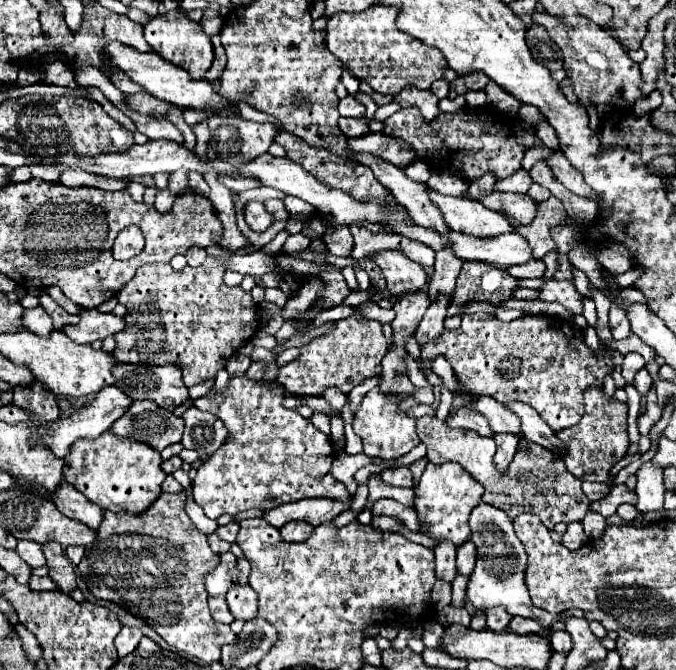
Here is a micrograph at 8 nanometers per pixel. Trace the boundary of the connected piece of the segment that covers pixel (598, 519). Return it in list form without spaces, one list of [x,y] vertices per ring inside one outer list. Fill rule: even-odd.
[[[589,512],[585,518],[583,518],[583,528],[585,528],[585,534],[587,536],[591,536],[591,538],[599,538],[603,532],[605,532],[605,528],[607,528],[607,520],[601,516],[601,514],[593,514],[593,512]]]

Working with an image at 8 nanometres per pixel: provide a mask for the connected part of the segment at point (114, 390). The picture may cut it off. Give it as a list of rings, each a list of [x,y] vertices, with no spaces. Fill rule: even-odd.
[[[105,386],[103,390],[99,390],[97,398],[93,398],[91,402],[87,402],[85,406],[81,406],[75,414],[71,414],[67,418],[59,418],[57,422],[53,422],[49,432],[45,428],[37,428],[37,434],[53,450],[53,454],[57,458],[65,458],[65,454],[69,454],[69,448],[71,448],[71,444],[75,440],[79,440],[79,438],[97,438],[99,434],[103,434],[105,430],[109,430],[111,424],[129,410],[131,402],[133,400],[125,392],[121,392],[117,386]]]

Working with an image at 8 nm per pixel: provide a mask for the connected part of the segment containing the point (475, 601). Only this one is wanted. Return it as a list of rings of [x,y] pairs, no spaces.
[[[481,502],[469,518],[471,524],[471,540],[477,548],[477,566],[473,574],[469,576],[467,584],[467,598],[475,608],[489,610],[493,606],[505,606],[505,610],[511,616],[523,616],[533,618],[545,628],[551,628],[557,622],[557,614],[549,614],[541,608],[535,608],[529,600],[529,592],[525,586],[525,566],[527,566],[527,554],[515,536],[513,524],[509,516],[503,510],[495,510],[495,506]]]

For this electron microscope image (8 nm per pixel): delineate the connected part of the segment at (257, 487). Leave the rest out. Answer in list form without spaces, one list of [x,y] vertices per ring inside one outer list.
[[[231,376],[229,388],[225,392],[209,392],[197,400],[193,406],[215,414],[223,420],[225,428],[229,430],[229,442],[217,450],[203,466],[197,470],[193,480],[193,498],[203,508],[207,518],[217,520],[223,514],[239,514],[249,508],[273,510],[281,504],[297,502],[303,498],[349,498],[345,484],[337,482],[331,476],[331,462],[335,458],[335,448],[329,436],[319,432],[309,420],[305,420],[299,412],[283,408],[281,400],[285,398],[285,388],[267,388],[251,378]]]

